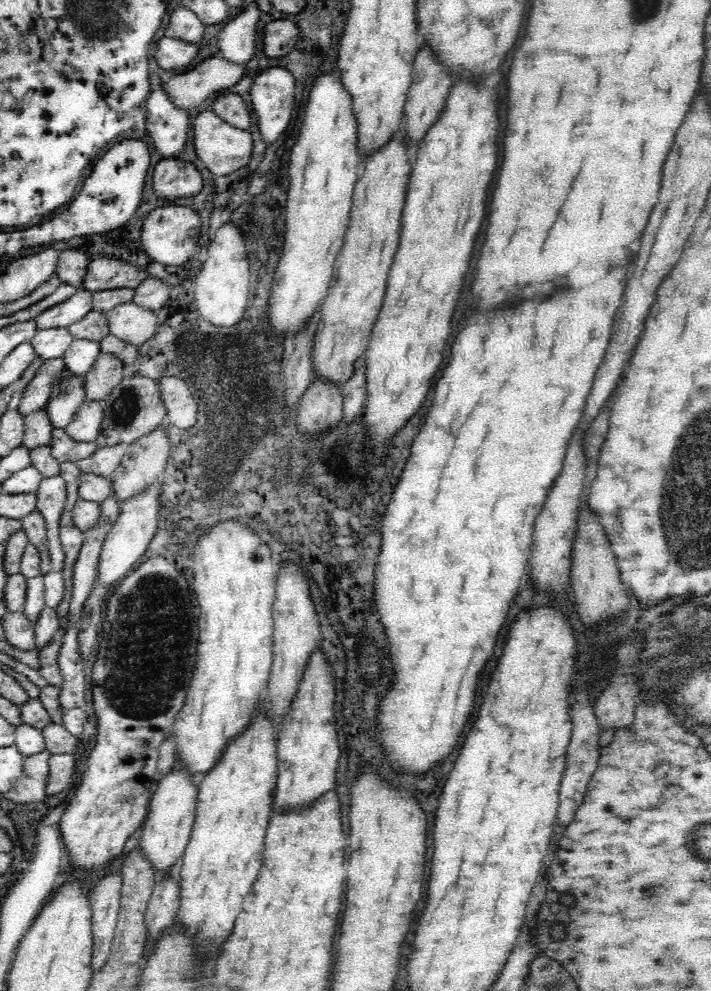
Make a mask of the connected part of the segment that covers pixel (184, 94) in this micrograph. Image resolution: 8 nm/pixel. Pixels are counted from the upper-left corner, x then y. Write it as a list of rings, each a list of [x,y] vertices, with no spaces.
[[[221,56],[204,59],[194,69],[179,73],[160,85],[176,107],[182,109],[200,106],[222,88],[230,88],[244,78],[246,66],[230,62]]]

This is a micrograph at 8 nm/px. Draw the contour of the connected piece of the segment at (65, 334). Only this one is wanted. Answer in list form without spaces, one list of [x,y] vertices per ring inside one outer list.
[[[49,328],[38,330],[30,344],[34,347],[36,356],[50,360],[63,357],[74,339],[67,328]]]

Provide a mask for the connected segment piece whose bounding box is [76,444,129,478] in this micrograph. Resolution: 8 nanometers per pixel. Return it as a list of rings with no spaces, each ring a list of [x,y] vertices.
[[[116,444],[116,446],[97,448],[92,456],[78,460],[76,464],[83,473],[92,473],[102,478],[109,478],[114,470],[120,466],[128,447],[126,444]]]

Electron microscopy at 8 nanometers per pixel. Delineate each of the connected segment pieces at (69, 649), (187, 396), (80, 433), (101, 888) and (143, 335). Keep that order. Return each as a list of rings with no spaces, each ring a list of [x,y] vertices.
[[[78,622],[76,627],[68,627],[62,640],[58,656],[58,667],[62,673],[63,684],[60,686],[60,705],[64,710],[83,708],[86,704],[86,674],[84,673],[85,659],[80,655],[78,645]]]
[[[164,376],[157,382],[162,401],[166,405],[165,420],[169,422],[167,426],[174,425],[182,430],[190,430],[196,424],[198,406],[192,396],[192,390],[188,390],[188,384],[176,376]]]
[[[86,400],[65,431],[78,442],[95,442],[100,434],[102,420],[104,420],[104,409],[100,406],[100,401]]]
[[[110,870],[90,891],[93,918],[91,967],[94,973],[106,964],[110,956],[121,902],[122,883],[121,870]]]
[[[134,302],[118,304],[107,316],[110,334],[126,343],[138,346],[156,334],[156,313]]]

